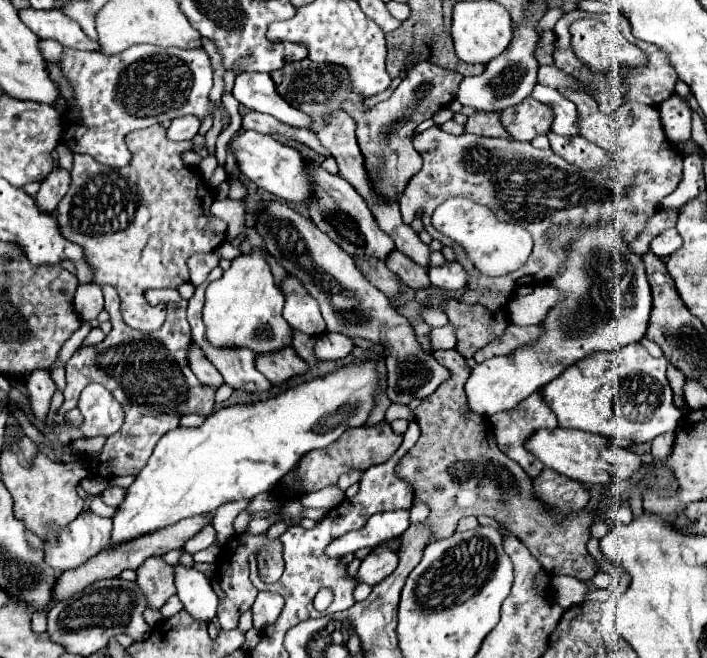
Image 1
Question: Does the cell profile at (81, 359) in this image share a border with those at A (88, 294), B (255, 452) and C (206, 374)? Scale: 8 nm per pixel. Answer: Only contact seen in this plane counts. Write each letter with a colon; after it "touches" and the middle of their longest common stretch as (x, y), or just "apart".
A: touches (103, 298)
B: touches (154, 448)
C: touches (194, 373)

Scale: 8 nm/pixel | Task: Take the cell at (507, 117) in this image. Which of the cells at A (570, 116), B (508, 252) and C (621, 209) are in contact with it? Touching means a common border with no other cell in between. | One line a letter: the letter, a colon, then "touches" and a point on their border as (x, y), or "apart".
A: touches (547, 106)
B: apart
C: touches (519, 141)

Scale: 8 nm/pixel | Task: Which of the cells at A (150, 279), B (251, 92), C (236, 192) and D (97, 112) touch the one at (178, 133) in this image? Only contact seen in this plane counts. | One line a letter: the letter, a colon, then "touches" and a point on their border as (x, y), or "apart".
A: touches (174, 140)
B: apart
C: apart
D: touches (184, 115)

